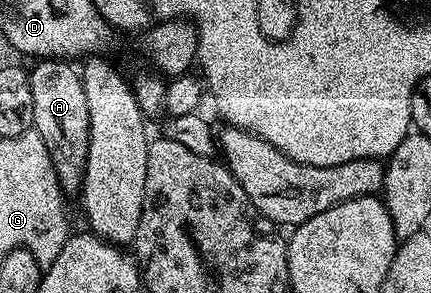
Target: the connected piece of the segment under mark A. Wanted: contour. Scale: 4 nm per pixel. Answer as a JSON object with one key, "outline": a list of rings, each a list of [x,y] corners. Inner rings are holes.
{"outline":[[[39,59],[29,71],[33,100],[33,129],[41,136],[63,191],[79,191],[87,170],[90,115],[79,69],[64,60]]]}

